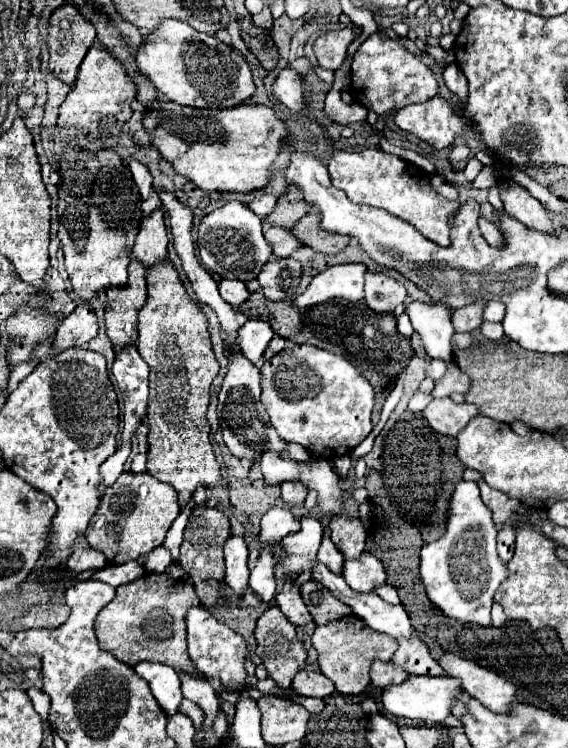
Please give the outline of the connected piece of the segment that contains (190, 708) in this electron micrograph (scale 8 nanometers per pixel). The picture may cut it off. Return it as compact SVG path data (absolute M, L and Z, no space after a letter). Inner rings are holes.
M182 700L178 712L182 712L184 716L188 716L188 718L192 720L192 724L194 724L194 730L200 732L202 720L204 720L204 712L202 712L202 708L200 708L196 702L192 702L192 700Z

